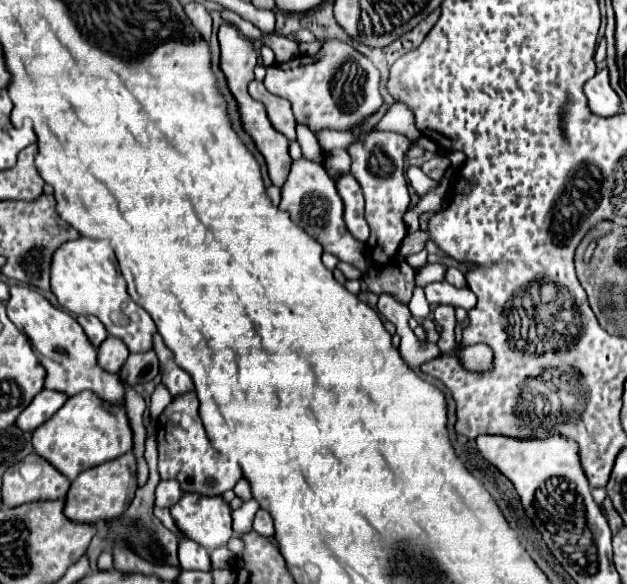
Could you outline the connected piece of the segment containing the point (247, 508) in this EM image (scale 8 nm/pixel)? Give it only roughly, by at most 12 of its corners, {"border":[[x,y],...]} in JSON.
{"border":[[256,500],[244,502],[232,512],[234,536],[252,530],[258,512]]}

